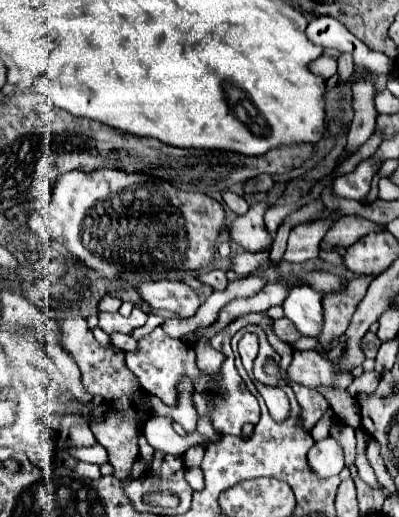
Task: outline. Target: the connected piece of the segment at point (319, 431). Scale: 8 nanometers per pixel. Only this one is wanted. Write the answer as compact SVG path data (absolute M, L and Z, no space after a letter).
M328 410L328 412L324 414L324 418L312 428L312 438L314 438L314 442L320 442L320 440L328 438L328 426L332 426L332 420L334 420L334 418L336 418L334 412Z

